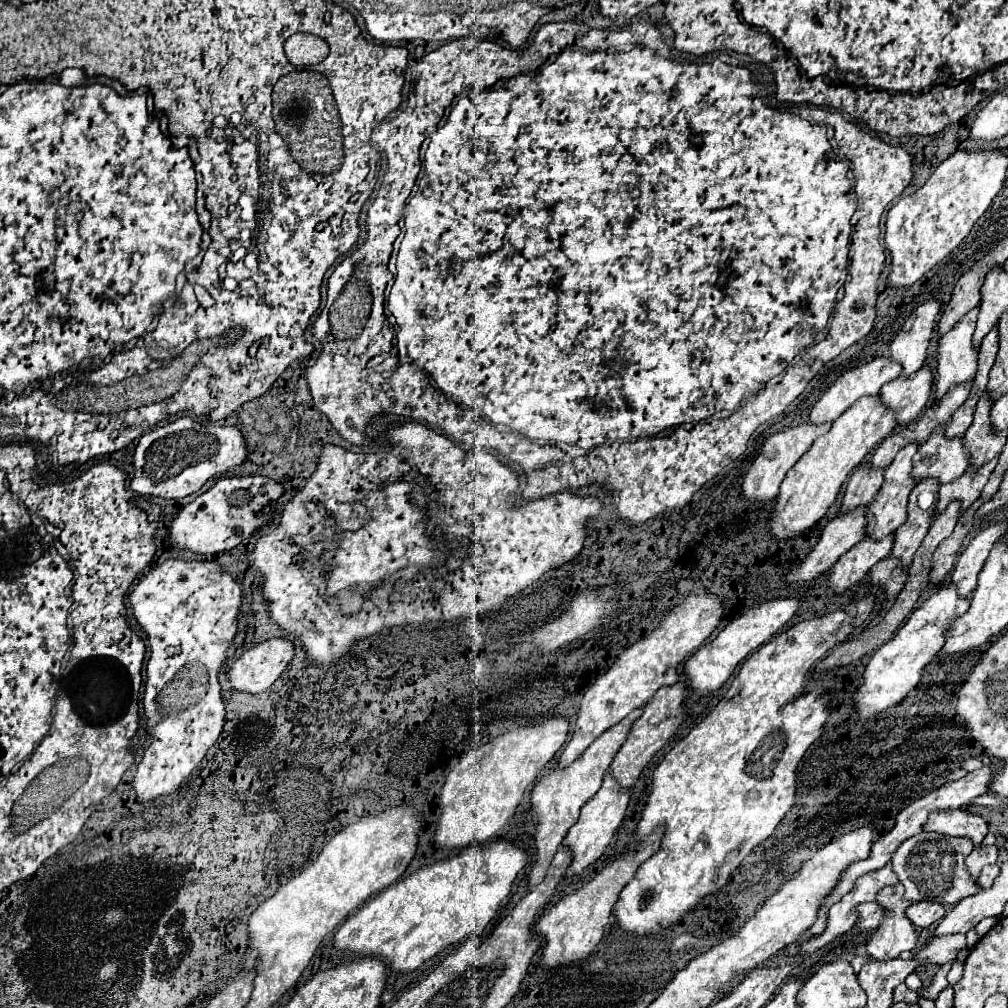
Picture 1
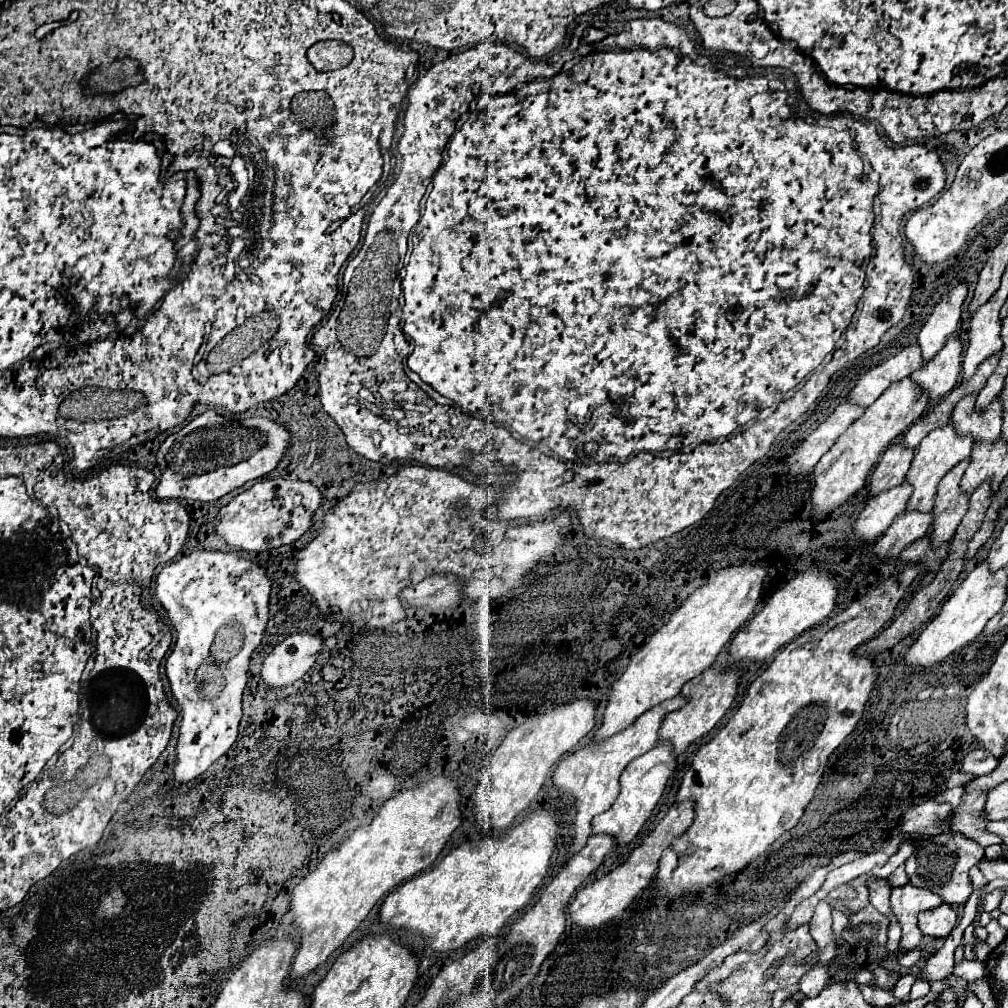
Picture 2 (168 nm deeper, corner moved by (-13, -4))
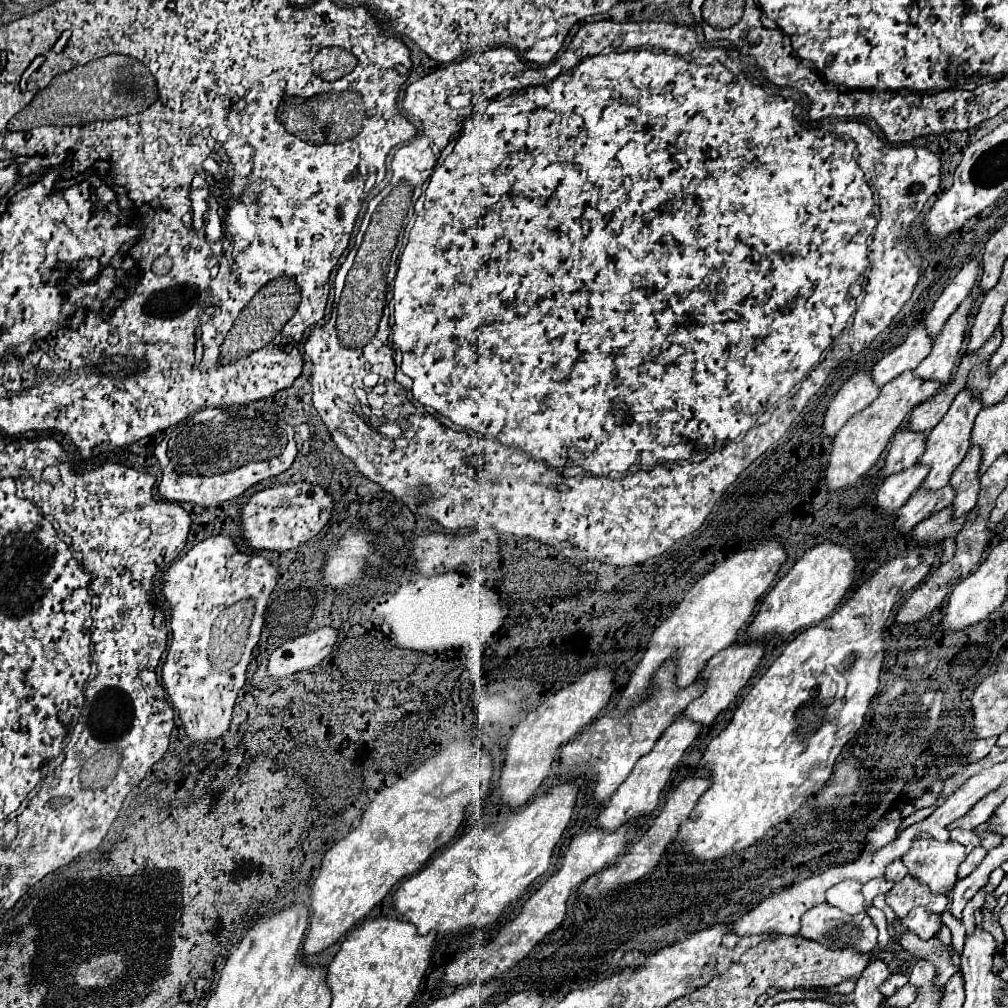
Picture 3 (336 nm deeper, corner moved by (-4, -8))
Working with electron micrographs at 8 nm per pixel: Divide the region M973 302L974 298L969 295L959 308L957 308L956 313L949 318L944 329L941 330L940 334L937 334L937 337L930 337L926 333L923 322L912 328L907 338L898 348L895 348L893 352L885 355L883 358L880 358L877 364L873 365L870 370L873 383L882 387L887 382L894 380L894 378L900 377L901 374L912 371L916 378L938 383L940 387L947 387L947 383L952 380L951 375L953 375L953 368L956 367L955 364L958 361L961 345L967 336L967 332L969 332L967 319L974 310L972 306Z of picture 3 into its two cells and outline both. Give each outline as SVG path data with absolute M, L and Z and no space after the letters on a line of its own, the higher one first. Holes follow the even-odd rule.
M969 295L949 318L940 334L934 337L931 353L912 371L916 378L947 387L947 383L952 380L961 345L969 332L967 319L974 310L973 302L974 298Z
M920 322L910 330L907 338L874 364L870 370L871 379L877 386L885 386L901 374L917 369L917 366L931 353L934 337L926 333L924 323Z

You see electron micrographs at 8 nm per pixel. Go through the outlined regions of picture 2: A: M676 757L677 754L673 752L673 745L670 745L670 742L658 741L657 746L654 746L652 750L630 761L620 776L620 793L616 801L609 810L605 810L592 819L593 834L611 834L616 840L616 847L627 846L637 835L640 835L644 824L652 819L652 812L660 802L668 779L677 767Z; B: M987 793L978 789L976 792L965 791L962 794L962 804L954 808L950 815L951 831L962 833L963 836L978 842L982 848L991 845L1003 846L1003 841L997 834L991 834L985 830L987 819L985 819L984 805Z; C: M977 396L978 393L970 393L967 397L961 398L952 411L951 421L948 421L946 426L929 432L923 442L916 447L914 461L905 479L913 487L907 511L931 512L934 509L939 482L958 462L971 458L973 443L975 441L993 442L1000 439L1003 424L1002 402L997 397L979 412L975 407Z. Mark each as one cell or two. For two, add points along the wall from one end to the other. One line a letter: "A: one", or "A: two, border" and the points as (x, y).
A: one
B: one
C: two, border (951, 421), (958, 433), (962, 435), (968, 434), (974, 441)

